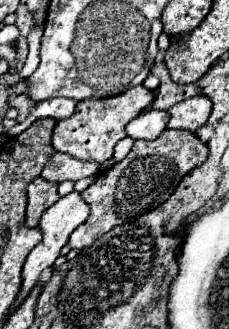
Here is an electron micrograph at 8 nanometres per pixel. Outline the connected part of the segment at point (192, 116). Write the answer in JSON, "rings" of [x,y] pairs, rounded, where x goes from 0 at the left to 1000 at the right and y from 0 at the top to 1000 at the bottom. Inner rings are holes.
{"rings":[[[847,292],[847,298],[795,304],[734,334],[742,347],[734,389],[856,401],[856,389],[908,365],[917,334],[926,334],[926,316],[900,292]]]}

